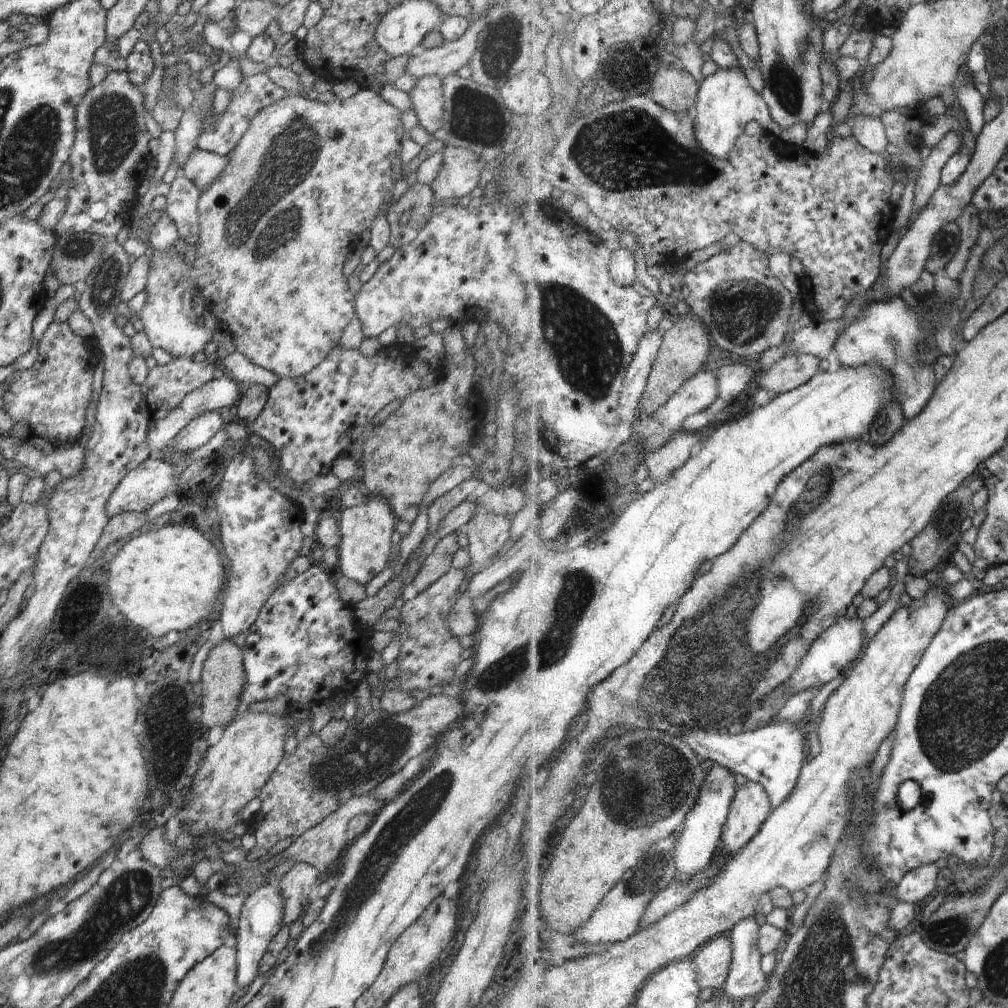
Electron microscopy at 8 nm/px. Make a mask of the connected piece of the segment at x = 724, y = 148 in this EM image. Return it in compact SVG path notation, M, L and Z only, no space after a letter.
M719 68L716 75L710 75L700 86L697 100L697 137L701 147L721 159L727 159L737 146L738 139L746 132L750 123L761 122L768 133L781 137L783 128L774 120L763 93L756 92L740 69Z

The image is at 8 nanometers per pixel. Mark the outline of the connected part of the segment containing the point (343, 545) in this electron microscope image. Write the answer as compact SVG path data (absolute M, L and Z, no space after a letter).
M367 495L362 503L345 509L337 519L341 541L337 554L340 563L335 574L344 575L364 586L387 566L391 558L391 538L398 518L385 500Z

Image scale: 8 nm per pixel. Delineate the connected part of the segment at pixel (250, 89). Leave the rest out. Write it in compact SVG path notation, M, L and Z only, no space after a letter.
M266 73L243 78L239 87L233 90L230 103L223 114L214 116L212 113L213 106L212 109L207 110L207 115L203 118L204 128L197 138L197 148L222 156L227 155L248 130L250 121L257 115L258 111L288 95L289 92L280 88Z

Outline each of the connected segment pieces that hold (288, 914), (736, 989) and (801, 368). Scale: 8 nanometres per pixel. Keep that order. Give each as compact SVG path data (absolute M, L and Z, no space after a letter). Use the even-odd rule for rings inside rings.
M296 863L290 870L275 880L284 899L283 924L287 927L301 918L312 884L322 877L316 867L306 863Z
M754 916L745 918L730 932L733 940L733 963L724 992L734 1000L746 1000L768 989L769 979L762 970L759 940L761 926Z
M800 351L786 354L760 378L762 387L779 395L808 384L820 371L822 359L815 354Z

